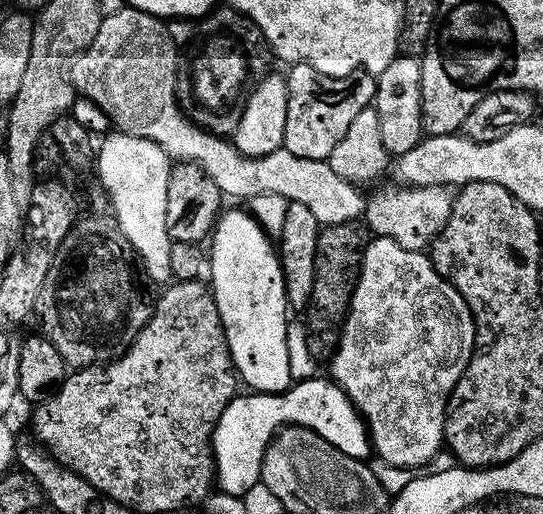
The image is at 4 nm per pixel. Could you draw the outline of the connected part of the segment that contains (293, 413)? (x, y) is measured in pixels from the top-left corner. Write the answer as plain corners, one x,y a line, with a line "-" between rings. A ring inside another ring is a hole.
314,375
298,380
280,395
276,393
250,392
248,396
238,395
233,398
231,403
227,403
223,415
219,415
217,426
213,432
213,468
215,470
216,484
222,493
241,497
248,489
259,484
263,455
273,441
278,429
282,428
282,426
302,425
305,429
315,431
320,437
327,439
327,443
339,447
339,451
343,451
343,455
351,455
358,459
365,459
370,456
369,431
366,429
360,413
351,403
349,396
332,379
324,381
321,375

